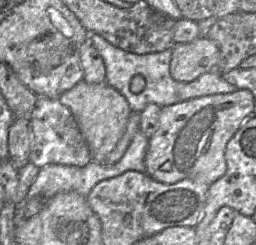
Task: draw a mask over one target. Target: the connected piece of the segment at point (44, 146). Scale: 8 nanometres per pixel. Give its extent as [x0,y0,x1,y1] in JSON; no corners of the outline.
[29,96,92,168]

